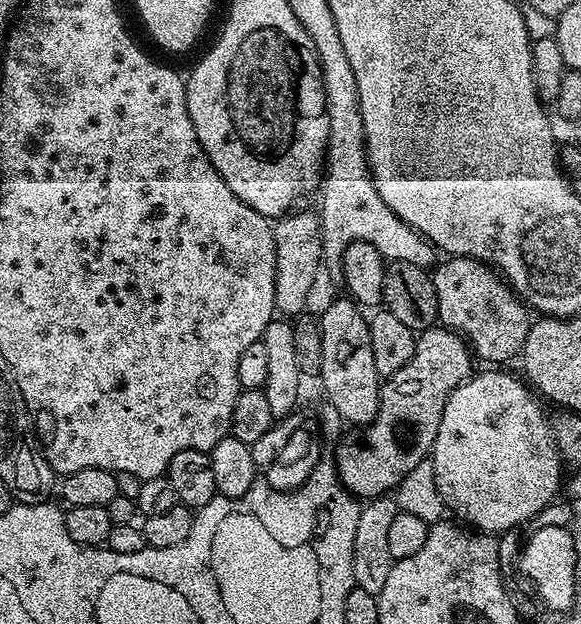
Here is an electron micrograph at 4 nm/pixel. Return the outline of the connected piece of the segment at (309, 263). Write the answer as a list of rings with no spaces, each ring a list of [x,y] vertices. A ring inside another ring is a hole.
[[[315,210],[289,213],[277,218],[272,236],[276,246],[276,280],[274,281],[274,301],[276,311],[284,317],[296,317],[305,310],[312,286],[320,275],[324,246],[320,232],[320,216]]]

